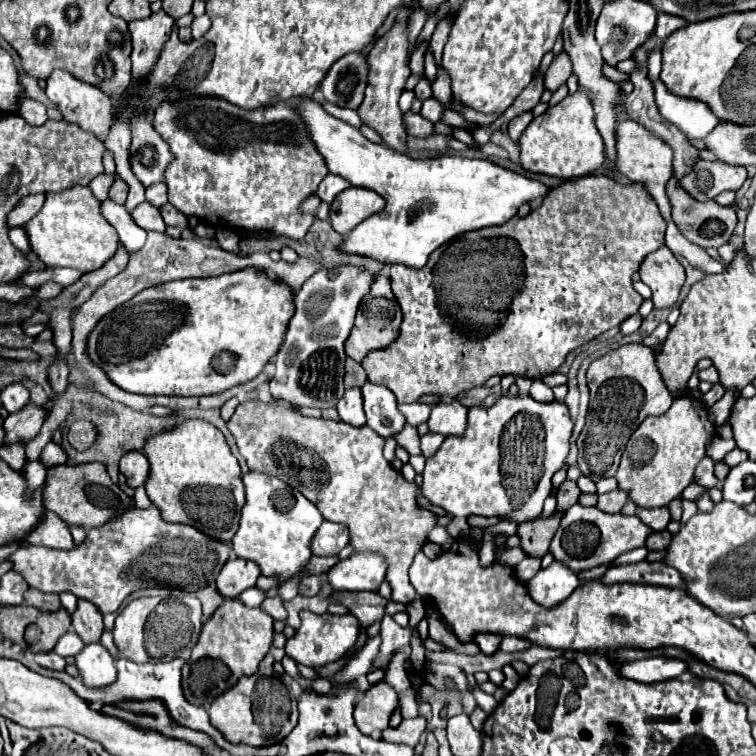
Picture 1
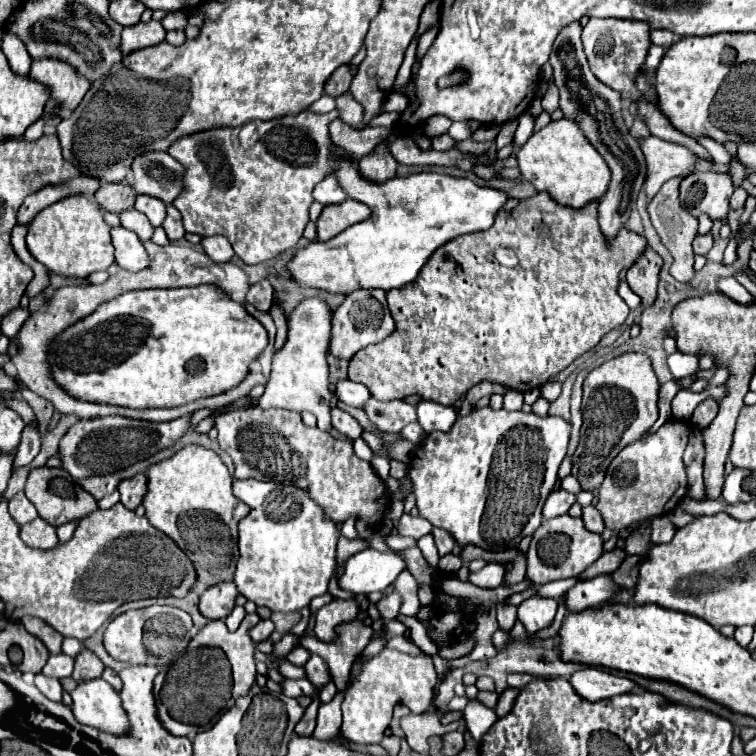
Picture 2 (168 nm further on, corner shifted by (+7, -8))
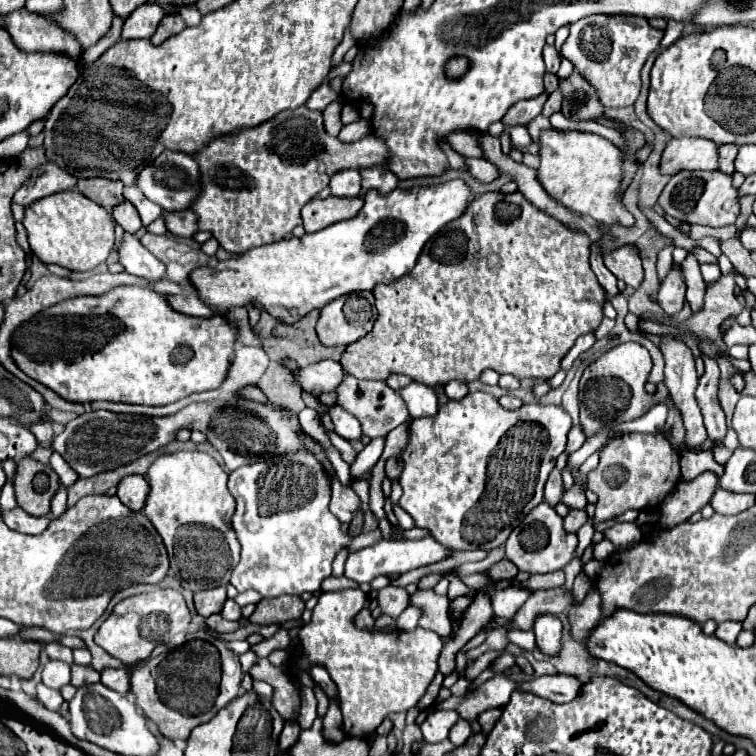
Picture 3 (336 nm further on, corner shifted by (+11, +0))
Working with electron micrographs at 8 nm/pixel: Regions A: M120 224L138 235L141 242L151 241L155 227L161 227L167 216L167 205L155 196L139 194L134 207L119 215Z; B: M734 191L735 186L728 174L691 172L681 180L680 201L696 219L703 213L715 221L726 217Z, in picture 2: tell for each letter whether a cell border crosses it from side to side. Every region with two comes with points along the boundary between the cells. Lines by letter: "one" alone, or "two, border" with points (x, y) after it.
A: two, border (133, 207), (140, 211), (154, 227)
B: one

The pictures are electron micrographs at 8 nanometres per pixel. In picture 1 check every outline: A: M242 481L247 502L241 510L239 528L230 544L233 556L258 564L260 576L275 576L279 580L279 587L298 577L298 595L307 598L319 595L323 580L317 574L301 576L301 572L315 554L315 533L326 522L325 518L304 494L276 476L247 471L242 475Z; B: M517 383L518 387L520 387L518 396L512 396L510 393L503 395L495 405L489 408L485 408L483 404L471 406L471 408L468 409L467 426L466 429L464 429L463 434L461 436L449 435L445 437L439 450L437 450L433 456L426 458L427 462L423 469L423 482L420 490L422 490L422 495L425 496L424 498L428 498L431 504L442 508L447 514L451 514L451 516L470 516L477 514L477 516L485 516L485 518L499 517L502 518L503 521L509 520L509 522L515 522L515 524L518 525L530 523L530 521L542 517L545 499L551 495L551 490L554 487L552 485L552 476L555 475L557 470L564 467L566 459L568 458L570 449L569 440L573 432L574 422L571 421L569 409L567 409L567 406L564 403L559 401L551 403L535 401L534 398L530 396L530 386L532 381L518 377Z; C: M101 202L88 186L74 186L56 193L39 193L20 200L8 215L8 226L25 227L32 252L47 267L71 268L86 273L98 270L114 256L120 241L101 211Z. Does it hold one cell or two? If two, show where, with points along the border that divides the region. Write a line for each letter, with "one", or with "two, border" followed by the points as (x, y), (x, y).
A: one
B: one
C: two, border (46, 195), (44, 203), (38, 212), (23, 226)

